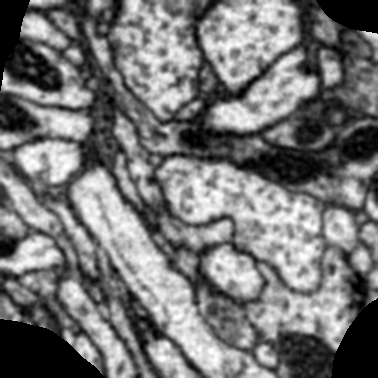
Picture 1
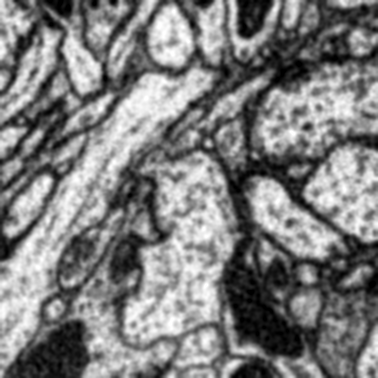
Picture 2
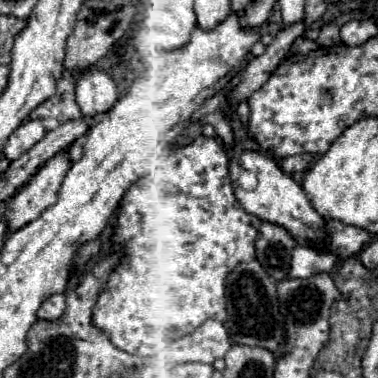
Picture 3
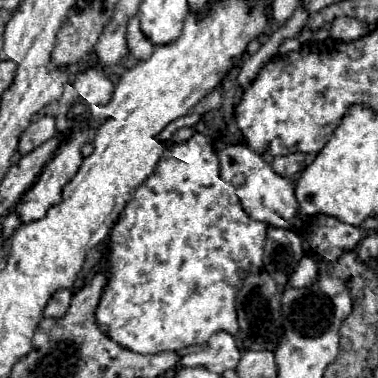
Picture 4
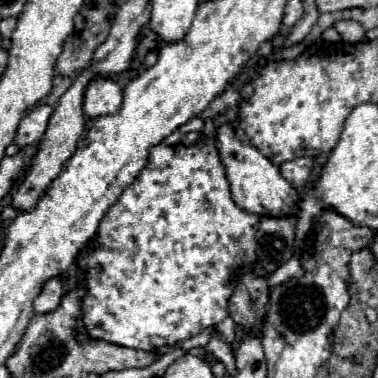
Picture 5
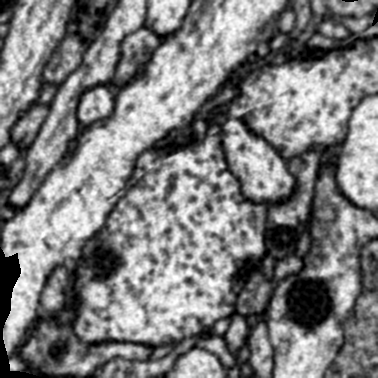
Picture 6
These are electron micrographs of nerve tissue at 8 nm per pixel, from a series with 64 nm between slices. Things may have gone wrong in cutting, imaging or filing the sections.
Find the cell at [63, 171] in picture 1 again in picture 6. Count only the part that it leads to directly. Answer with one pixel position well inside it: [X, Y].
[168, 2]

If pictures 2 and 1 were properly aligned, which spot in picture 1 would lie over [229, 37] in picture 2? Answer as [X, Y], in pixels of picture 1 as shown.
[57, 104]

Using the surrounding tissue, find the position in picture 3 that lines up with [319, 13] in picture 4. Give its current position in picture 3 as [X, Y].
[327, 13]

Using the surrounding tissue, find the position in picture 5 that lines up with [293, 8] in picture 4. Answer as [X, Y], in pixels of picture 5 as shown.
[301, 13]

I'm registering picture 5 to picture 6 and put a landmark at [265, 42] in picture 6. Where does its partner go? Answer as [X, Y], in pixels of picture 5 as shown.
[273, 37]

